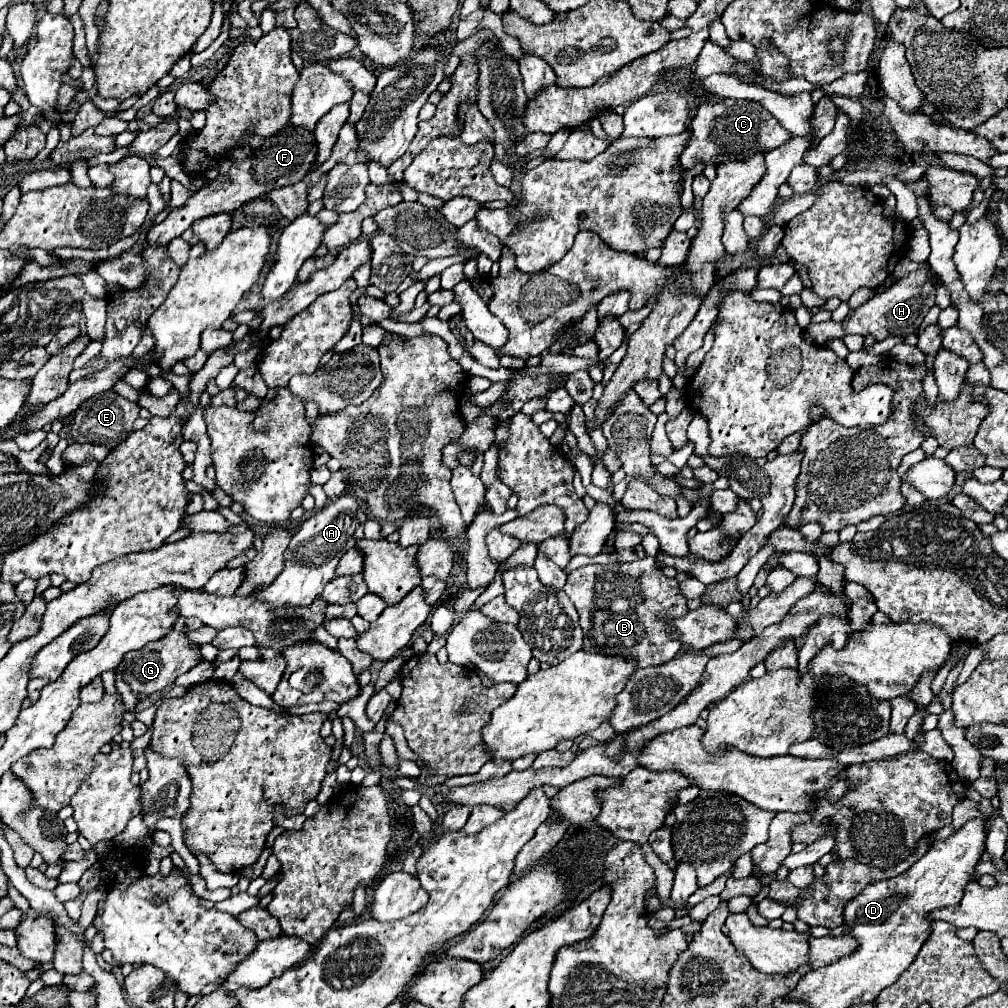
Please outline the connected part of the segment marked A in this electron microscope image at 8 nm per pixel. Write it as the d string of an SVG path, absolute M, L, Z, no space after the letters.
M340 495L334 501L330 501L324 509L312 513L296 531L292 537L288 549L284 551L286 567L284 571L274 579L274 583L256 595L260 601L272 605L272 609L278 609L280 605L310 605L324 589L328 581L334 579L336 567L340 557L356 547L358 539L364 539L364 523L368 519L368 513L360 507L360 503L352 495Z

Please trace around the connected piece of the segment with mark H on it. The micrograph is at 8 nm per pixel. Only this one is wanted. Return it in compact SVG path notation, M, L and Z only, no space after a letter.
M922 265L918 267L914 273L902 277L900 281L896 281L892 287L888 287L886 291L874 295L868 303L864 303L862 307L854 309L844 321L844 329L846 333L858 333L858 335L874 335L878 331L888 331L892 335L916 335L926 313L934 307L934 299L936 299L936 279L934 273Z

